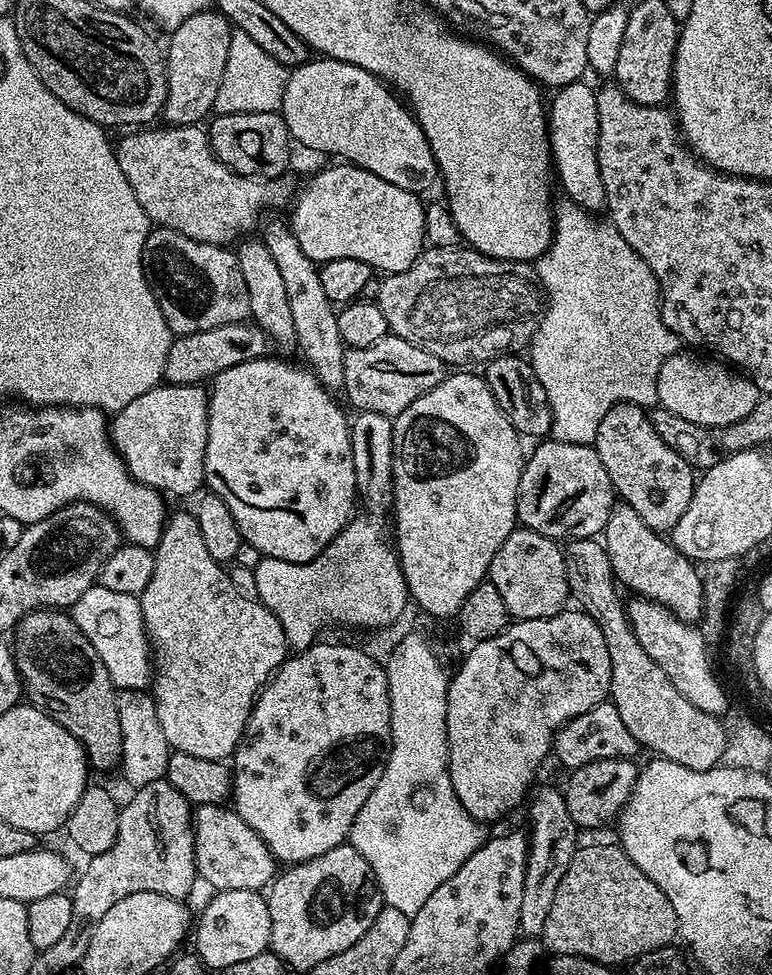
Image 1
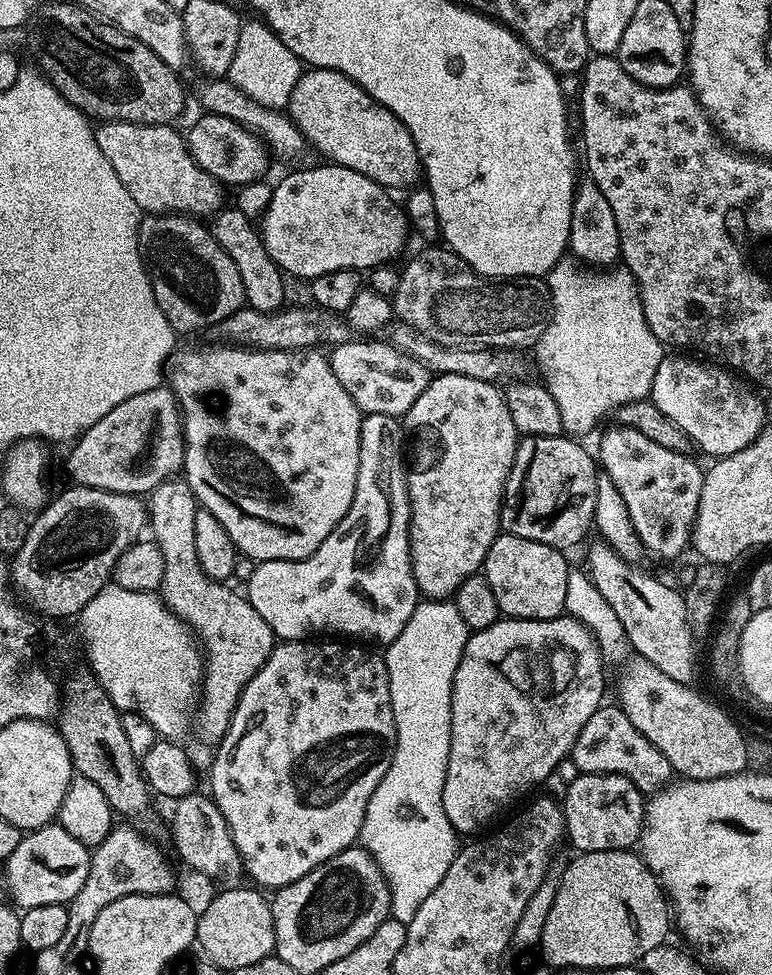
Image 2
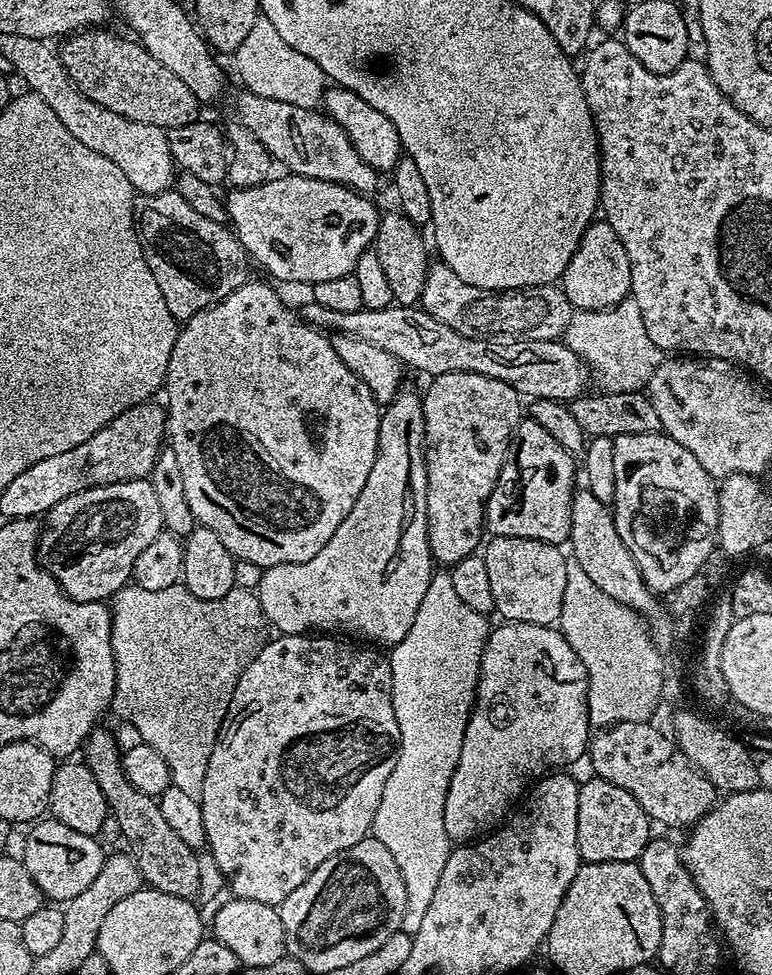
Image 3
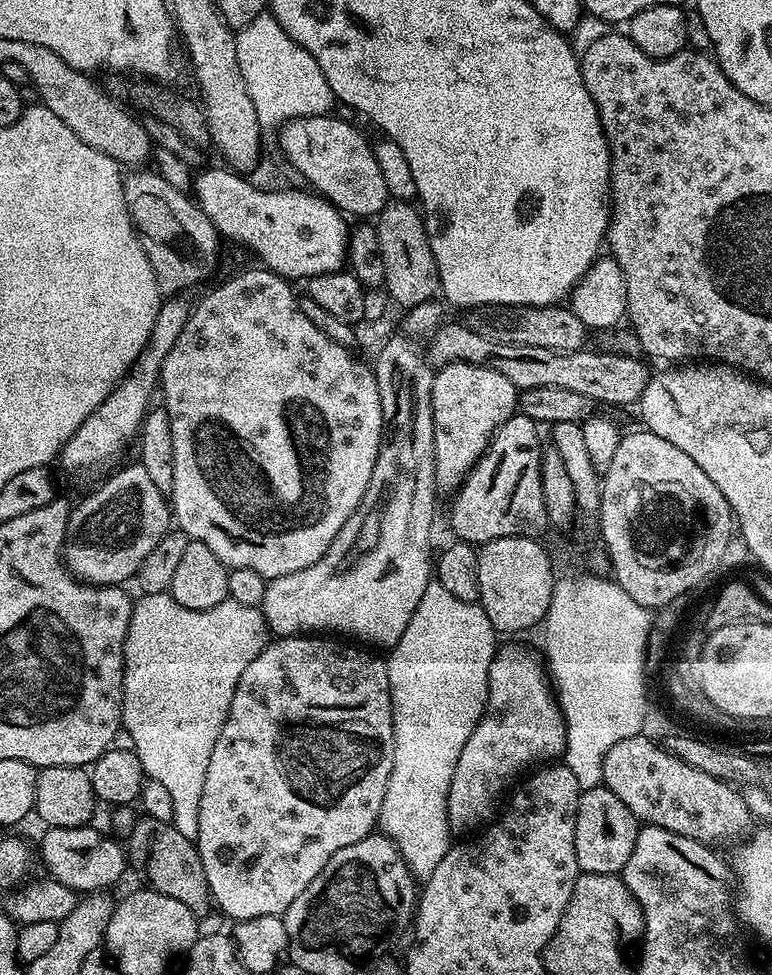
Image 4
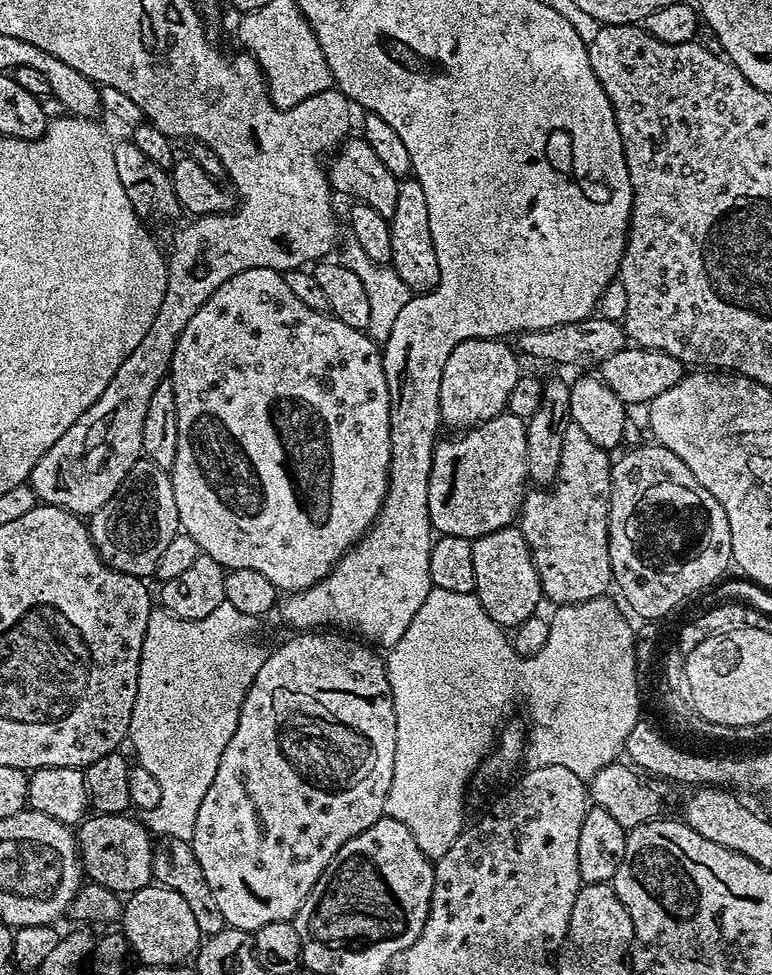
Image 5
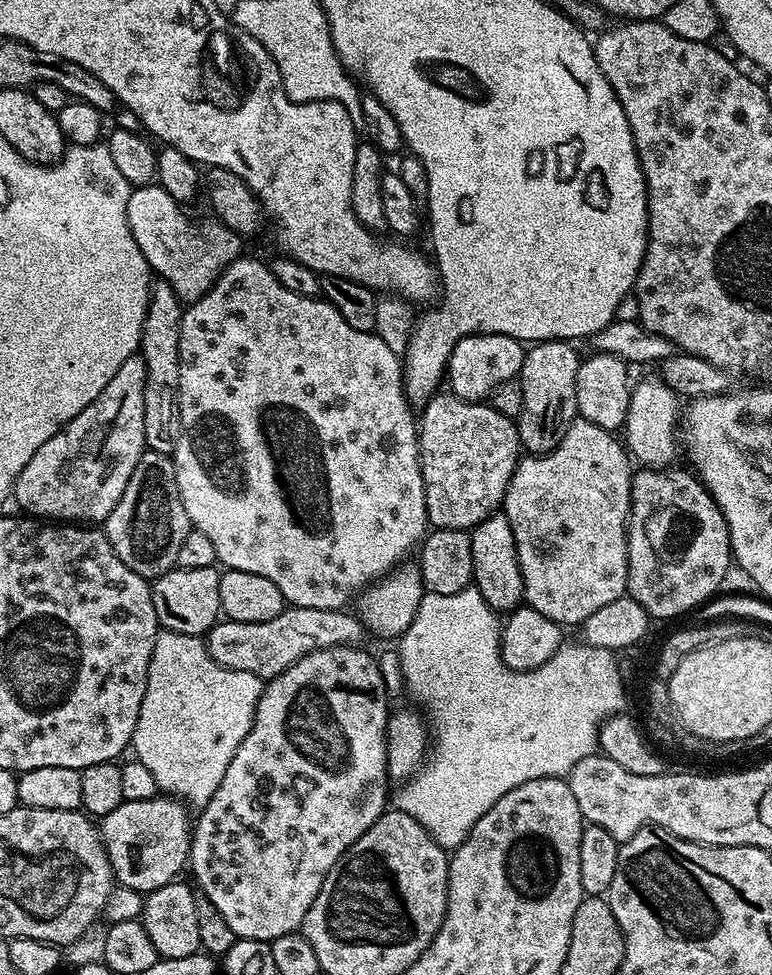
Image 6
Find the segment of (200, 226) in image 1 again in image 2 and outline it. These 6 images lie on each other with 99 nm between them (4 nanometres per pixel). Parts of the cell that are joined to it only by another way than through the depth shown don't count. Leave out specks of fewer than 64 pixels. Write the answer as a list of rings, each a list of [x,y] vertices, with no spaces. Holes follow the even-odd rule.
[[[103,121],[95,129],[96,141],[110,166],[130,190],[134,202],[148,214],[187,214],[211,217],[225,207],[225,189],[188,152],[188,141],[167,124],[131,124]],[[100,127],[100,128],[99,128]],[[224,191],[224,192],[223,192]]]

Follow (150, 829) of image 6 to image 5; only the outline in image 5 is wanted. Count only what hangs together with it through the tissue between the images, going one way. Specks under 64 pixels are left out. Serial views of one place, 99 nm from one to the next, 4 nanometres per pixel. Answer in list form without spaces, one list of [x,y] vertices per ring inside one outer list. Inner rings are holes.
[[[92,814],[79,825],[80,862],[87,879],[121,894],[131,894],[153,883],[153,833],[143,823],[131,820],[131,815],[105,816]]]

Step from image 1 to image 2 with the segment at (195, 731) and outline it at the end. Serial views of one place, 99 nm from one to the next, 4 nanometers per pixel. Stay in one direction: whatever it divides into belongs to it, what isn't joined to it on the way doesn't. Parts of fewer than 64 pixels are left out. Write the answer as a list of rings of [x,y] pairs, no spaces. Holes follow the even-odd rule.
[[[183,478],[164,480],[157,488],[150,493],[150,532],[156,544],[159,545],[166,558],[166,574],[162,585],[164,603],[192,629],[202,640],[216,640],[212,644],[212,653],[209,651],[206,656],[206,671],[202,681],[202,695],[198,701],[198,713],[195,715],[195,727],[200,727],[200,732],[211,742],[219,742],[226,734],[226,730],[232,721],[234,710],[238,706],[238,698],[242,690],[258,674],[260,667],[270,658],[272,649],[278,641],[276,635],[266,626],[266,618],[254,610],[254,606],[248,600],[247,595],[235,592],[228,588],[227,583],[210,578],[205,574],[196,553],[194,542],[194,522],[198,505],[196,496],[190,490],[188,481]]]

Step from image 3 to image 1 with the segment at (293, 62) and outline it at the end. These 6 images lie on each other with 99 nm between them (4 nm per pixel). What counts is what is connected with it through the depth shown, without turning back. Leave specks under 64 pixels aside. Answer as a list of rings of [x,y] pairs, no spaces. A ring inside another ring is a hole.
[[[233,31],[229,53],[226,54],[226,71],[222,73],[222,86],[218,86],[215,111],[219,115],[239,112],[279,112],[289,69],[279,64],[249,37]]]

